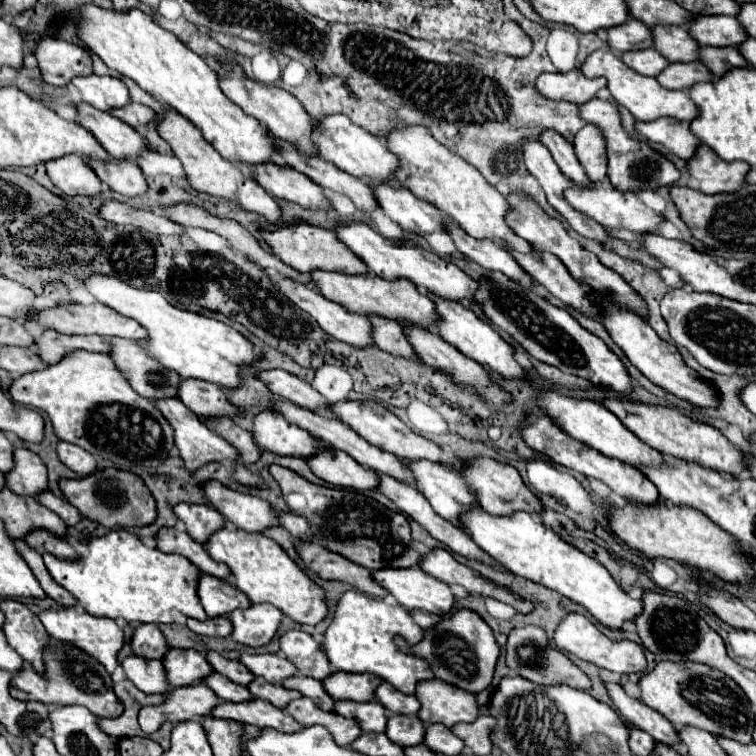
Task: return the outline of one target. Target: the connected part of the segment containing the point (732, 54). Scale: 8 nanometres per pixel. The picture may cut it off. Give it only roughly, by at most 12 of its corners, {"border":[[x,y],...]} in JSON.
{"border":[[734,48],[700,50],[702,64],[722,76],[732,68],[746,68],[746,58]]}

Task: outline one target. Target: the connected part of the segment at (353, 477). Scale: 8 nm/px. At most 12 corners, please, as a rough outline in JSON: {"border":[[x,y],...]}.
{"border":[[342,450],[306,460],[332,486],[378,490],[380,478]]}

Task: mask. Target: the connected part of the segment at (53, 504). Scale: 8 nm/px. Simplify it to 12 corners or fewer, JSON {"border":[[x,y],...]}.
{"border":[[42,492],[42,502],[68,526],[76,526],[82,514],[66,498]]}

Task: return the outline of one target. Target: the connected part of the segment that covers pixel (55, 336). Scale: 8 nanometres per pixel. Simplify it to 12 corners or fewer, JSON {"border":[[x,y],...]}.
{"border":[[56,330],[38,336],[42,362],[60,362],[74,350],[112,352],[102,336],[68,336]]}

